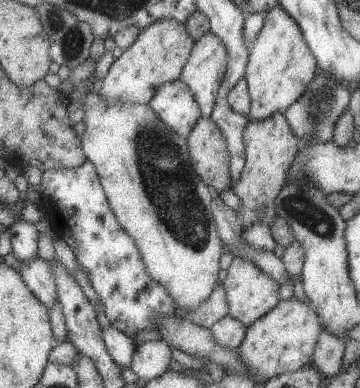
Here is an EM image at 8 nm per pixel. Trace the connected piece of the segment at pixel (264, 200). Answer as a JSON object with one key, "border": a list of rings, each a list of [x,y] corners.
{"border":[[[280,111],[273,112],[273,115],[262,120],[248,118],[242,131],[242,140],[245,144],[245,163],[240,178],[231,188],[242,202],[240,210],[236,212],[238,223],[242,228],[255,222],[263,222],[270,226],[271,220],[276,218],[274,199],[286,184],[286,173],[300,149],[300,142],[293,135]]]}

